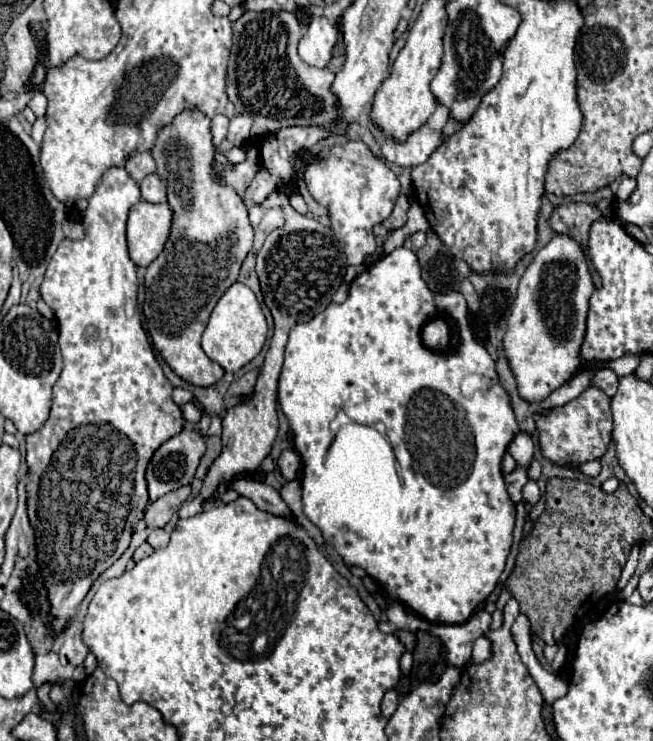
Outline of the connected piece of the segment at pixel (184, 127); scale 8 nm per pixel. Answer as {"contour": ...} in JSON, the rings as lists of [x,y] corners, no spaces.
{"contour":[[[199,109],[181,111],[169,125],[161,127],[151,155],[157,163],[157,175],[167,189],[169,207],[173,211],[173,223],[165,249],[147,267],[145,273],[143,315],[147,319],[147,331],[153,339],[155,349],[161,353],[161,357],[173,369],[173,373],[177,373],[183,381],[191,385],[211,387],[223,377],[223,369],[203,353],[201,335],[215,303],[239,277],[239,267],[253,245],[253,227],[249,223],[243,199],[235,195],[233,187],[227,187],[227,183],[223,183],[221,173],[213,167],[215,147],[211,135],[211,119],[203,115]]]}

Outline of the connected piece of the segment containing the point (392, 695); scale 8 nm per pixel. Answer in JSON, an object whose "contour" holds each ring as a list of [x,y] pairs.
{"contour":[[[391,689],[391,691],[387,691],[387,693],[383,695],[383,701],[381,701],[381,711],[383,711],[383,715],[385,715],[387,719],[395,713],[397,703],[399,703],[399,697],[397,697],[397,693],[395,693],[393,689]]]}

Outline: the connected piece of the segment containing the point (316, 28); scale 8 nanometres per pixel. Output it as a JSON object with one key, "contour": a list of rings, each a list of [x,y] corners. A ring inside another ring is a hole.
{"contour":[[[311,17],[307,33],[299,41],[299,57],[307,65],[327,67],[337,37],[339,31],[325,17]]]}

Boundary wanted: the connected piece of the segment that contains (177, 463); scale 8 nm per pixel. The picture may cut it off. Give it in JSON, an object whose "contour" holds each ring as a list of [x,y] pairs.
{"contour":[[[185,427],[179,435],[165,441],[153,455],[149,467],[147,467],[147,485],[149,485],[149,499],[155,501],[163,497],[165,493],[171,493],[183,485],[189,485],[193,479],[197,465],[205,453],[205,437],[195,427]]]}

